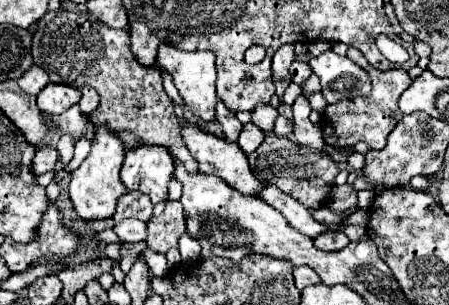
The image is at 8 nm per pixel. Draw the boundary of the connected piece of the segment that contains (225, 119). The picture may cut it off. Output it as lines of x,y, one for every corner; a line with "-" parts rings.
217,98
215,114
217,114
217,120
219,120
223,132
225,132
225,138
229,138
231,142
237,140
237,134
239,134
239,130
241,130
243,124
237,120
235,112
231,112
231,110
225,106
225,102
223,102
221,98

